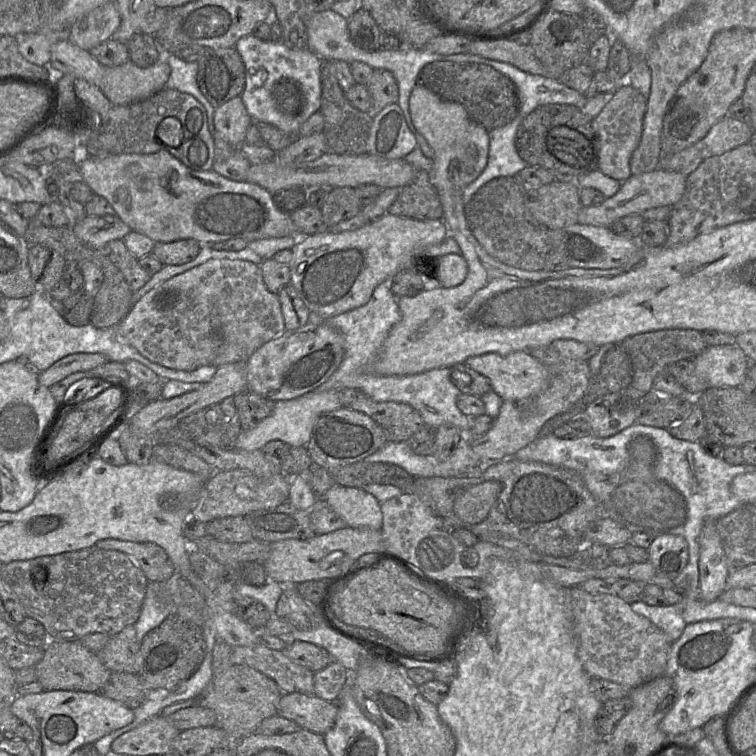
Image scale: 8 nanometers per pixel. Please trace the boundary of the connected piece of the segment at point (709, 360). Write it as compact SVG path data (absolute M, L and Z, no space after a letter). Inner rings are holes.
M736 344L709 346L693 358L696 372L708 384L708 387L738 387L745 379L751 361Z

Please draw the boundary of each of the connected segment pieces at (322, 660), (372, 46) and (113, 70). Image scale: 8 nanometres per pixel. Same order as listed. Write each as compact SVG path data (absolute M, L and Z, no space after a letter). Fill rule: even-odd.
M294 640L293 643L287 644L282 652L294 663L314 673L324 669L332 661L327 650L301 640Z
M359 8L349 19L348 29L353 43L368 52L381 49L382 30L366 10Z
M162 50L159 60L147 68L140 68L130 61L118 67L105 67L104 74L99 81L99 89L113 106L129 105L153 96L165 89L166 82L171 73L170 66L166 62L166 55L173 54Z

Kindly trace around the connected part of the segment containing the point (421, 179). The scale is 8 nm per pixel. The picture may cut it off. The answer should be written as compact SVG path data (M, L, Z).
M419 171L396 200L389 206L387 214L416 220L440 220L443 207L437 190L430 181L430 173Z

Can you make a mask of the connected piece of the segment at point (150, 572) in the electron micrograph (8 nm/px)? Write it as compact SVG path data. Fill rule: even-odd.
M114 538L98 540L101 549L119 550L131 557L141 568L148 581L164 582L175 573L175 566L167 552L153 542L134 542Z

